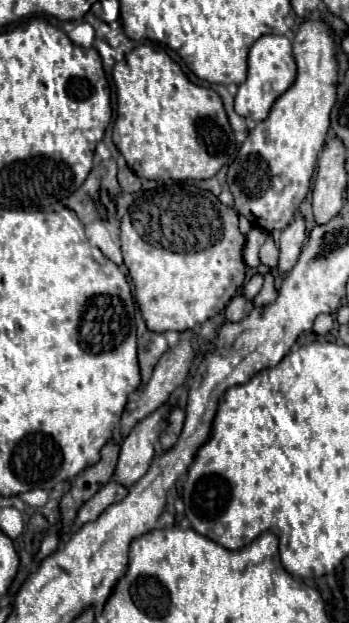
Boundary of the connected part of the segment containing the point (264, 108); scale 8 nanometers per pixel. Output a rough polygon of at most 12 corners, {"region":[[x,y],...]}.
{"region":[[266,34],[248,54],[236,112],[262,122],[294,84],[286,36]]}

